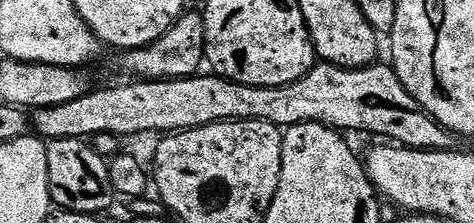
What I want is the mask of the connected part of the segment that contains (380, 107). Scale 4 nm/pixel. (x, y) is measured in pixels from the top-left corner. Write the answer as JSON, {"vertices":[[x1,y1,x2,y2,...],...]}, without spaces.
{"vertices":[[317,63,312,66,312,69,305,77,298,79,294,83,286,83,285,85,275,85,274,87,266,87,265,85,243,85,237,81,228,81,224,77,215,75,197,75,194,77,183,77,177,81,138,81,133,80,131,83,120,83,124,85,116,85,113,89,96,89,93,88,86,95,82,95,82,99,73,99,70,103,62,103,58,107,46,107,45,109,37,109,31,114,30,125,33,130,41,138,48,141,57,141,58,139,70,139,71,137,78,137,81,139,90,139,99,133,115,133,120,139,131,137,132,134,142,131,158,131,163,135,177,132,181,129,197,129,198,127,206,127,213,125,216,121,265,121,271,125,278,125,287,127,289,125,300,125,303,121,313,121,319,125,328,125,331,129,337,131,349,131,353,129,356,133,377,133,377,138,387,139,392,143,399,143,401,146,409,149,442,149,445,151,452,151,457,148,456,141,458,142,457,134,450,132,446,127,442,127,434,120,428,112,419,105,414,99,414,95,410,95,410,91,406,91,406,87,402,87,402,83,398,79,396,70,392,68,391,64,373,63,362,67,361,69,343,69,337,65,330,65,327,63]]}

